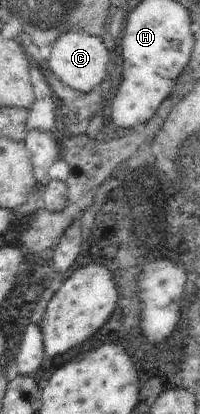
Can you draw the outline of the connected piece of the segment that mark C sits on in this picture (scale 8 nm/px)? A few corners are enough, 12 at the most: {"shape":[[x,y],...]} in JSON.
{"shape":[[63,34],[47,69],[83,93],[107,77],[105,37]]}

